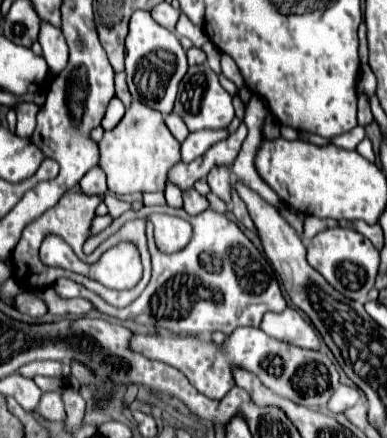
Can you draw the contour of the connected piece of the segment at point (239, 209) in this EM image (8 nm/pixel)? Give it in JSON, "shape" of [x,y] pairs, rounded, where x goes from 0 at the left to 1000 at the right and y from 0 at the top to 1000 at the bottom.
{"shape":[[[602,436],[597,482],[602,482],[602,491],[607,491],[607,500],[612,500],[618,509],[628,509],[643,527],[659,527],[659,514],[654,514],[654,505],[649,505],[649,495],[643,495],[643,486],[638,486],[638,473],[633,473],[633,463],[628,463],[623,454],[612,454],[612,441],[607,441],[607,436]]]}

